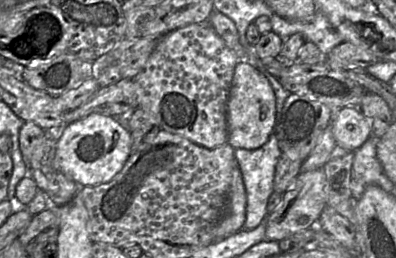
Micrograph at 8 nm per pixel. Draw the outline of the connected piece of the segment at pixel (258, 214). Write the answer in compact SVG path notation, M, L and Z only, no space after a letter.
M273 131L268 141L258 149L234 149L247 195L246 230L258 227L269 214L267 204L274 192L275 170L281 154L277 134Z

